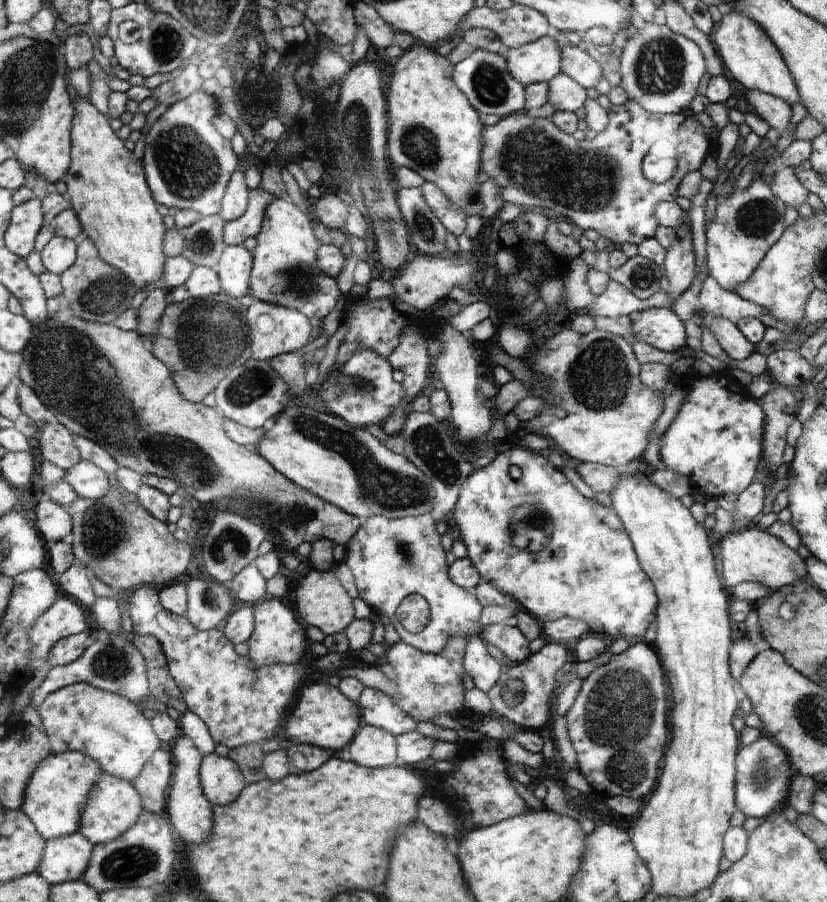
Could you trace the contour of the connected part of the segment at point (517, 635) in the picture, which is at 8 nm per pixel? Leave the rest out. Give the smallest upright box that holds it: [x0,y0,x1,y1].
[481,623,532,664]

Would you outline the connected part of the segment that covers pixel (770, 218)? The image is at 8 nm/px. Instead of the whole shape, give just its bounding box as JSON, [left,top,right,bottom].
[705,177,786,291]

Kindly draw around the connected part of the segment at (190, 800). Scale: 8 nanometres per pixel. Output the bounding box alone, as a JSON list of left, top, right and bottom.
[170,734,215,844]

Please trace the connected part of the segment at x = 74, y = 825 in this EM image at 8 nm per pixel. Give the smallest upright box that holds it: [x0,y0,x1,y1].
[21,751,104,839]

